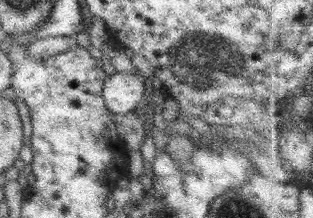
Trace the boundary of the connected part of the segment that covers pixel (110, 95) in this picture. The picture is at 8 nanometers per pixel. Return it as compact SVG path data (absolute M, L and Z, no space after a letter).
M113 72L102 85L105 107L113 114L124 114L135 109L143 99L144 82L137 74Z

